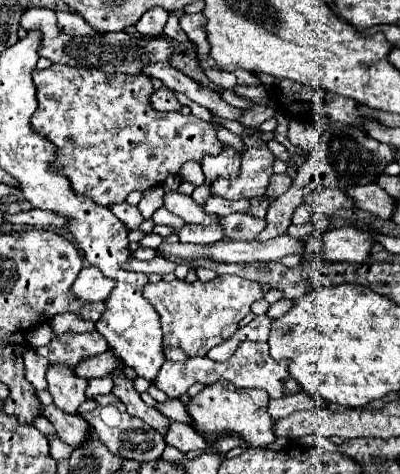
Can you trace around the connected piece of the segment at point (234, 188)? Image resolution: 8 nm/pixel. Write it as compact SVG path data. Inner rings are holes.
M242 135L246 151L242 155L242 167L238 179L218 179L210 189L212 195L224 199L252 199L266 193L268 179L272 175L274 155L262 139L254 135Z

